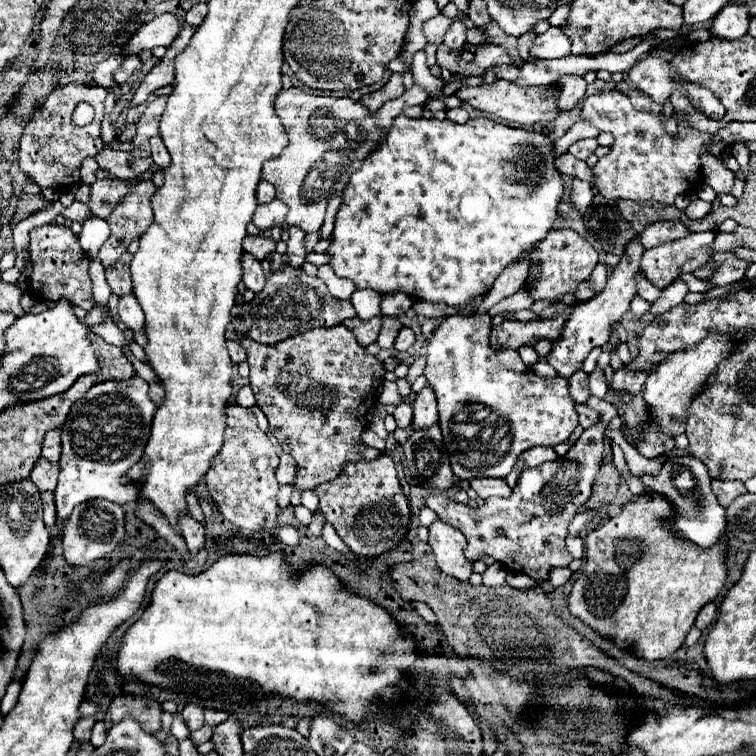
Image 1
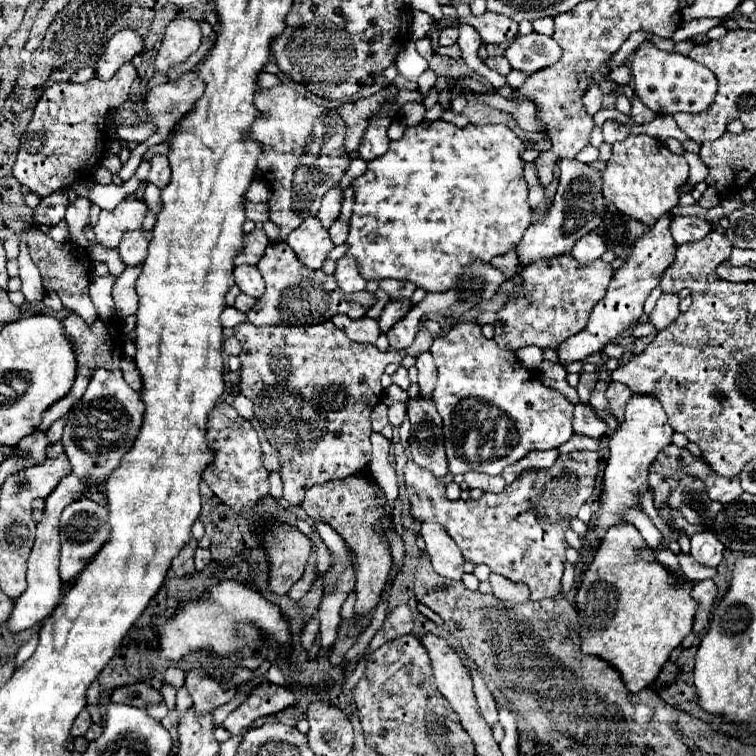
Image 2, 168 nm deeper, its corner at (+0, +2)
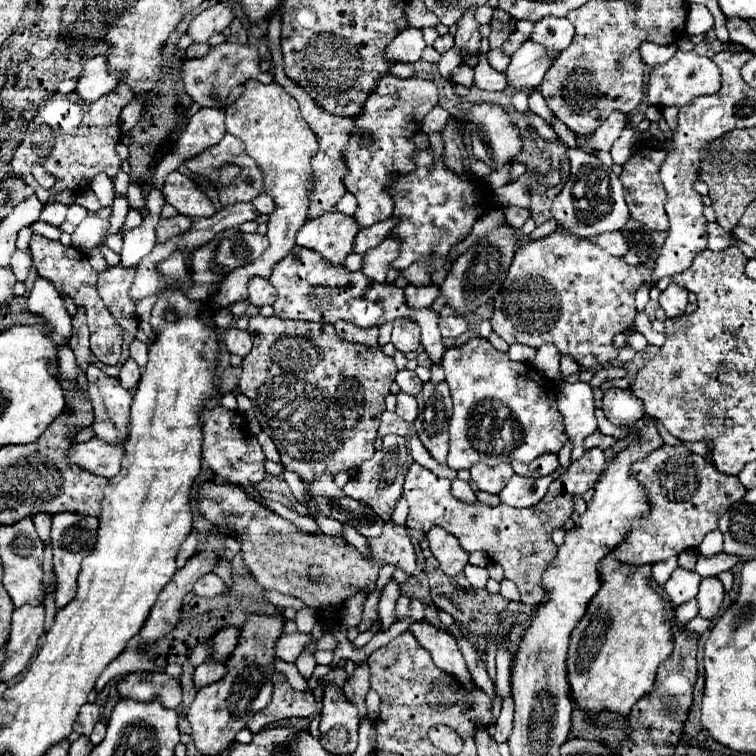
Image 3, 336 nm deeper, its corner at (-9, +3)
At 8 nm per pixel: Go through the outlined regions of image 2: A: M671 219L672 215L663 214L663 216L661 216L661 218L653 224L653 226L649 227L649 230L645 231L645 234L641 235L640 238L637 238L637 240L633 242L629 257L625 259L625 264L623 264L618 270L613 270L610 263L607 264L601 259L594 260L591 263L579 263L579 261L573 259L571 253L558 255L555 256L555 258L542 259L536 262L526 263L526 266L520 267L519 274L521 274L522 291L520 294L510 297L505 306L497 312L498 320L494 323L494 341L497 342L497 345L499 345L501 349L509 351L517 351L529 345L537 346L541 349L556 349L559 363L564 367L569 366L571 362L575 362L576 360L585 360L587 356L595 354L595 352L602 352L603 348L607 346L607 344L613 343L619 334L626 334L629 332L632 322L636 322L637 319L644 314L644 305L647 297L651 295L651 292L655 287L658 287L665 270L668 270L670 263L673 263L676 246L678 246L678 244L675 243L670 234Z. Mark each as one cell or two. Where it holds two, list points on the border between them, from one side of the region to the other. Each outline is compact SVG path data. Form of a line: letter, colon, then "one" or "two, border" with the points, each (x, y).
A: two, border (614, 270), (604, 295), (592, 307), (584, 326), (573, 335), (567, 337), (555, 348)

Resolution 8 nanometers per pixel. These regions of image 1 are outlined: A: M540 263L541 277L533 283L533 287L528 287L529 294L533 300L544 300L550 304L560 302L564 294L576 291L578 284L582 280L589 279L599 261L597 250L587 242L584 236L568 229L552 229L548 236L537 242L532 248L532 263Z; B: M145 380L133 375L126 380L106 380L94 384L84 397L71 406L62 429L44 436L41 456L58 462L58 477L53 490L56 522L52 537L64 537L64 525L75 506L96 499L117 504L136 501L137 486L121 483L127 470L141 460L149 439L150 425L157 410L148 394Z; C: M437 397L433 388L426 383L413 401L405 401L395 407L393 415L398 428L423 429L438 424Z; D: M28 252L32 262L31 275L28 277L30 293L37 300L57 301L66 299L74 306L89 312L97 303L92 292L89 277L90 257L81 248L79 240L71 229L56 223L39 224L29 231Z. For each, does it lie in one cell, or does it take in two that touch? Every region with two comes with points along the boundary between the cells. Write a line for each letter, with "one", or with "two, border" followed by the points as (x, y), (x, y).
A: one
B: two, border (62, 429), (60, 437), (61, 451), (58, 461)
C: two, border (411, 402), (413, 411), (411, 428)
D: one

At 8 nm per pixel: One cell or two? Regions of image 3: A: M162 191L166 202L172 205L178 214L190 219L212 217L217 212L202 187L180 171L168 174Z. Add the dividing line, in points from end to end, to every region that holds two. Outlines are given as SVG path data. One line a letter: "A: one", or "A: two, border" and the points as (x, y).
A: one

